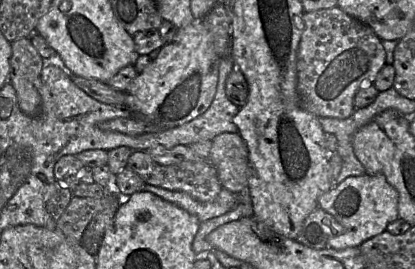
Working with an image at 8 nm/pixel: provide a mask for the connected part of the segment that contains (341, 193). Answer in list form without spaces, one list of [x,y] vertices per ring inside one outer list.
[[[366,173],[346,178],[318,200],[318,207],[331,214],[341,226],[341,232],[333,234],[329,239],[328,248],[341,250],[359,247],[366,240],[383,233],[390,223],[399,218],[398,202],[398,192],[384,174]]]

